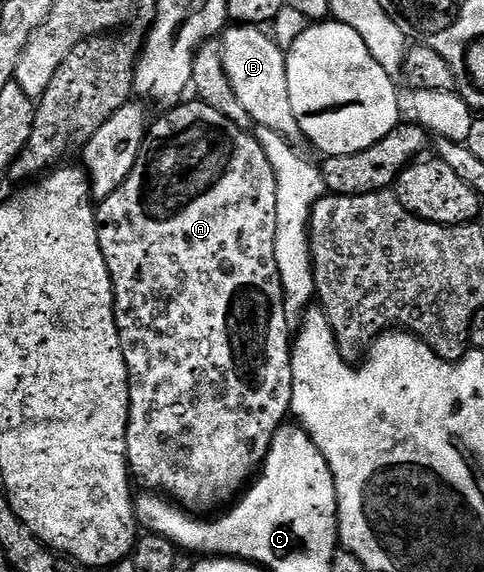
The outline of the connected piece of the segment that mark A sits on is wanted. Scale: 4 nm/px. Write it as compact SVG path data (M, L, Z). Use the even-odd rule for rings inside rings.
M190 101L167 110L163 114L165 117L157 121L155 118L151 122L134 163L134 171L130 171L122 188L99 202L96 230L112 280L116 326L128 368L128 467L131 476L137 482L140 480L145 490L170 495L175 504L193 515L212 515L219 510L216 509L219 505L227 506L253 480L254 474L264 464L274 435L289 416L292 407L292 341L283 310L283 289L274 255L275 204L278 203L275 171L271 169L266 152L248 129L240 129L204 101Z

